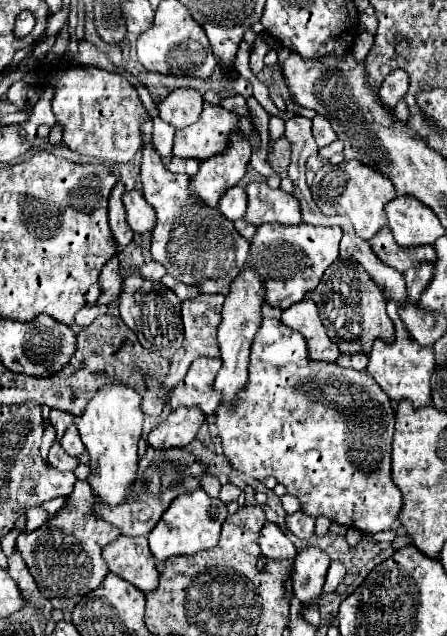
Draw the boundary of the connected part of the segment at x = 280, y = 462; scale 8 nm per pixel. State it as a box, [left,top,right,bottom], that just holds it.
[216,318,402,534]

